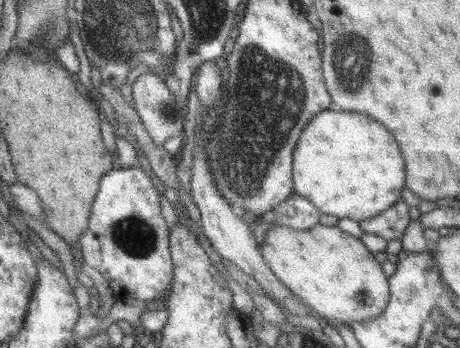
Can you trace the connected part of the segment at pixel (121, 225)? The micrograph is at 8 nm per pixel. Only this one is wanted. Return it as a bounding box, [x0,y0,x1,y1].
[76,166,173,303]

